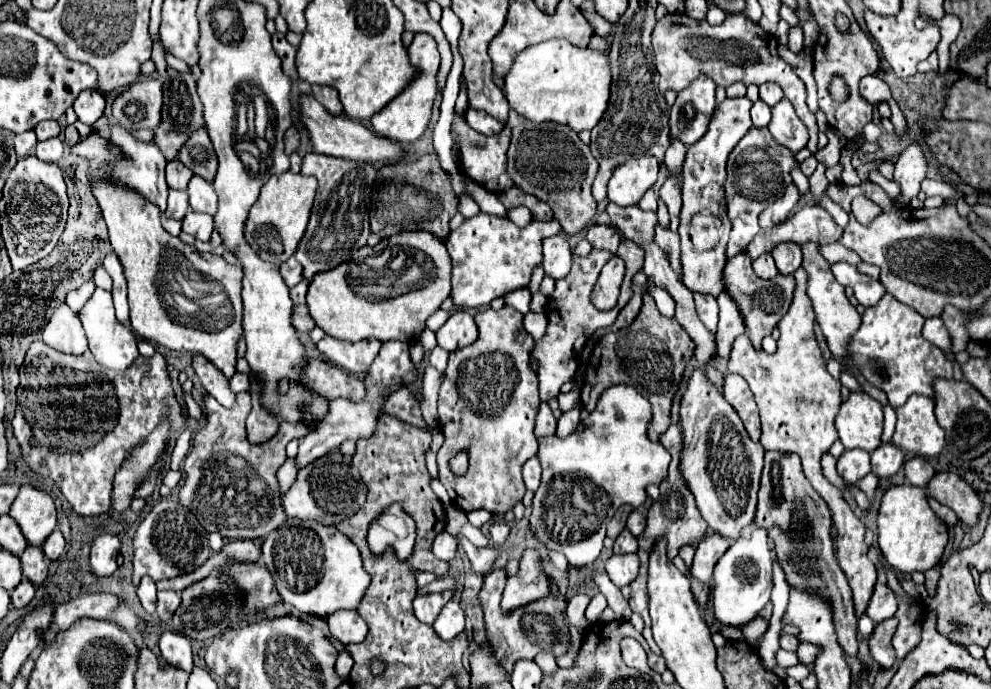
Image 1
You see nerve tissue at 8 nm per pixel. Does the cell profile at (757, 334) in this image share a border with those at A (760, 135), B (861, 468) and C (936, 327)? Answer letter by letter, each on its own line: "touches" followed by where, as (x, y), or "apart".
A: touches (735, 255)
B: apart
C: apart

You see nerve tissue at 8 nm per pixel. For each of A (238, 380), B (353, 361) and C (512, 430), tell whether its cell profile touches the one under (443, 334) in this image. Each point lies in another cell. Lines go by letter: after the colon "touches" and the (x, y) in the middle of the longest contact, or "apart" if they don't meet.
A: apart
B: apart
C: touches (474, 340)

